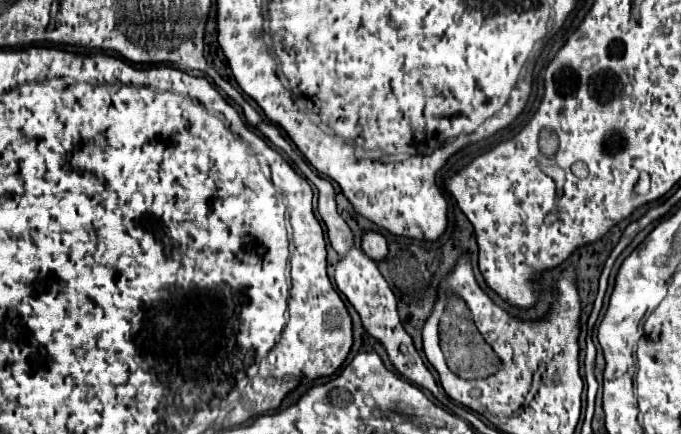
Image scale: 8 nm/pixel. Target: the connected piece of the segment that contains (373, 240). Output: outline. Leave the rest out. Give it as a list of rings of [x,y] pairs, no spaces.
[[[365,232],[363,236],[363,252],[373,260],[373,262],[381,262],[387,258],[387,242],[379,232]]]

